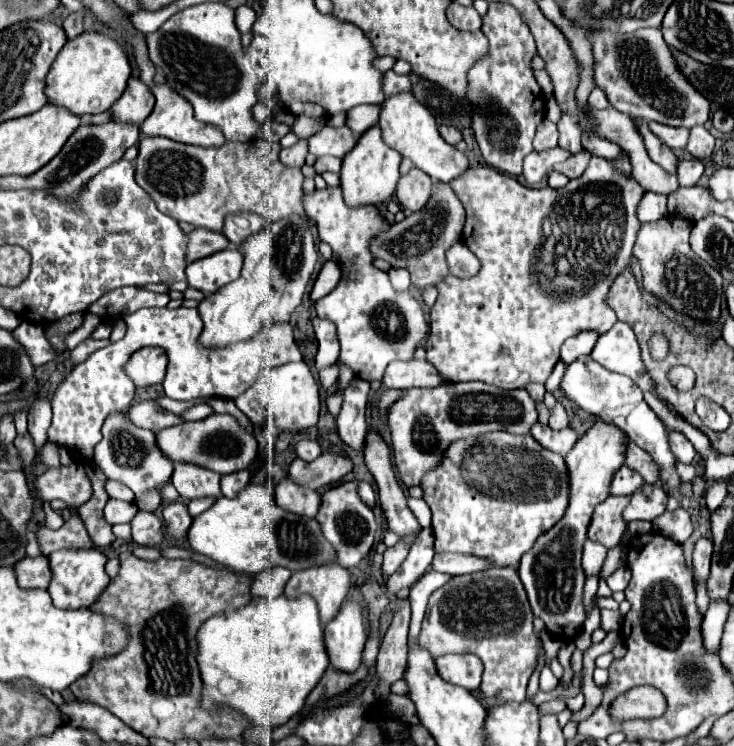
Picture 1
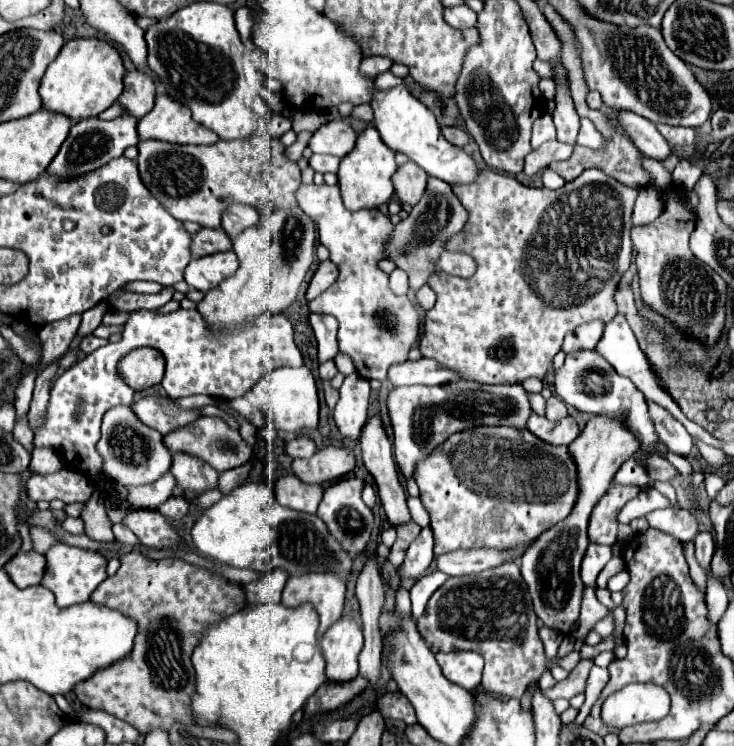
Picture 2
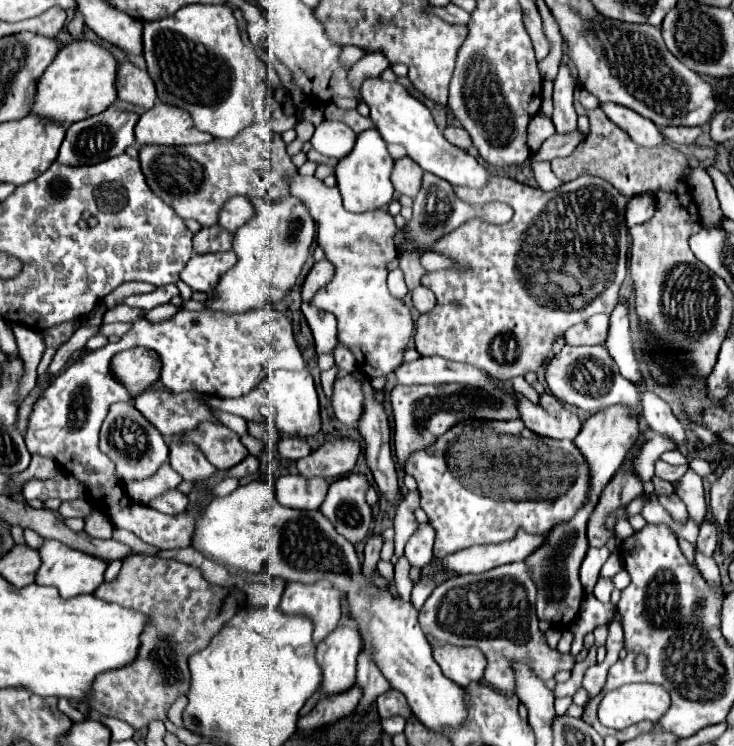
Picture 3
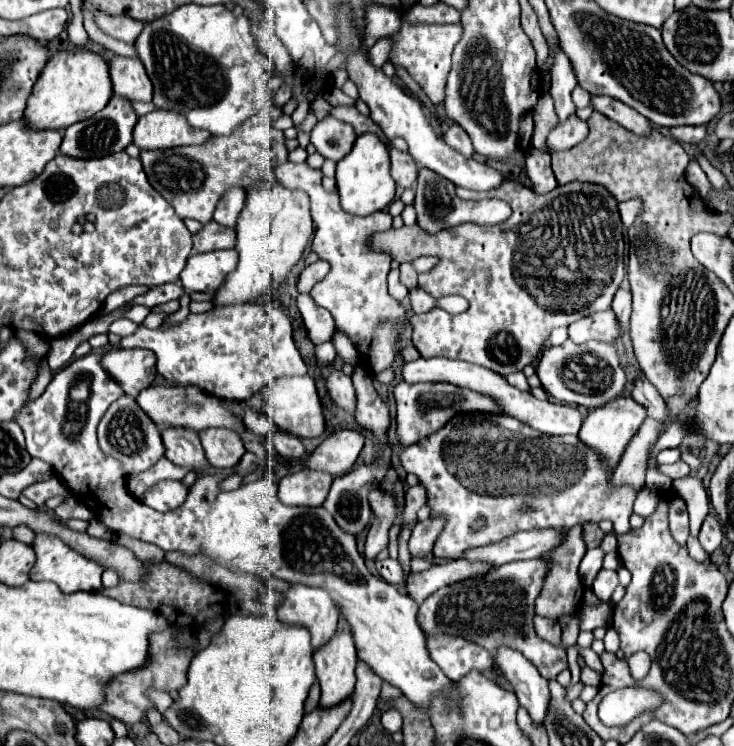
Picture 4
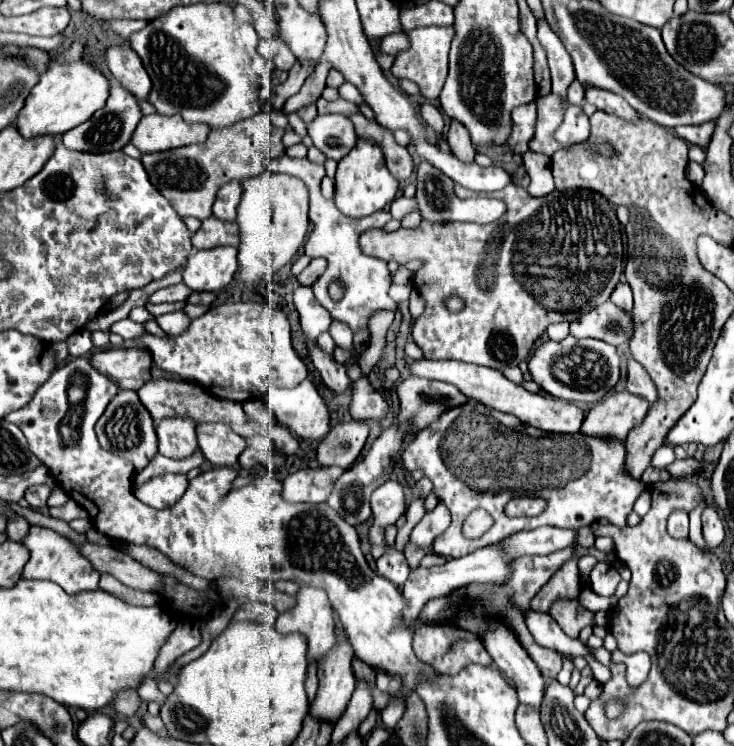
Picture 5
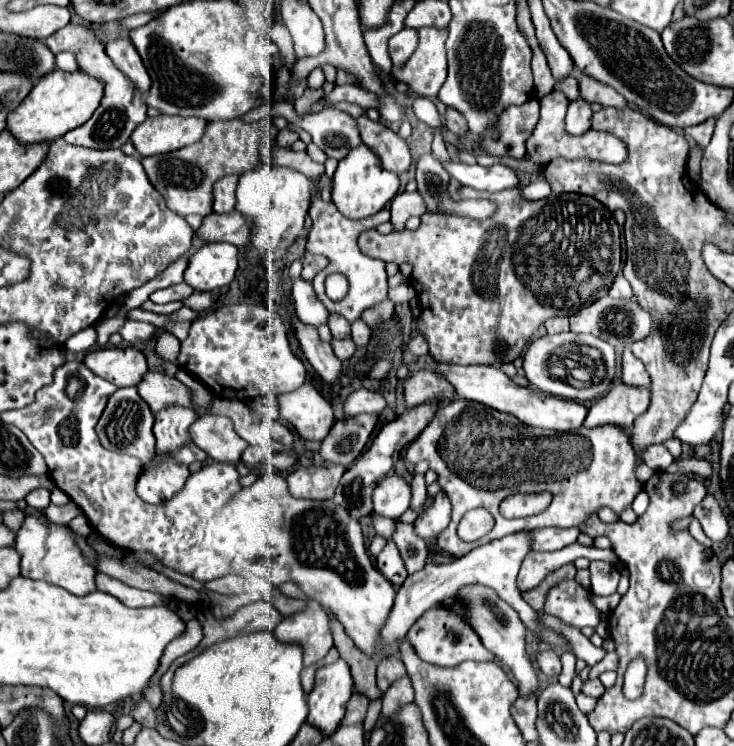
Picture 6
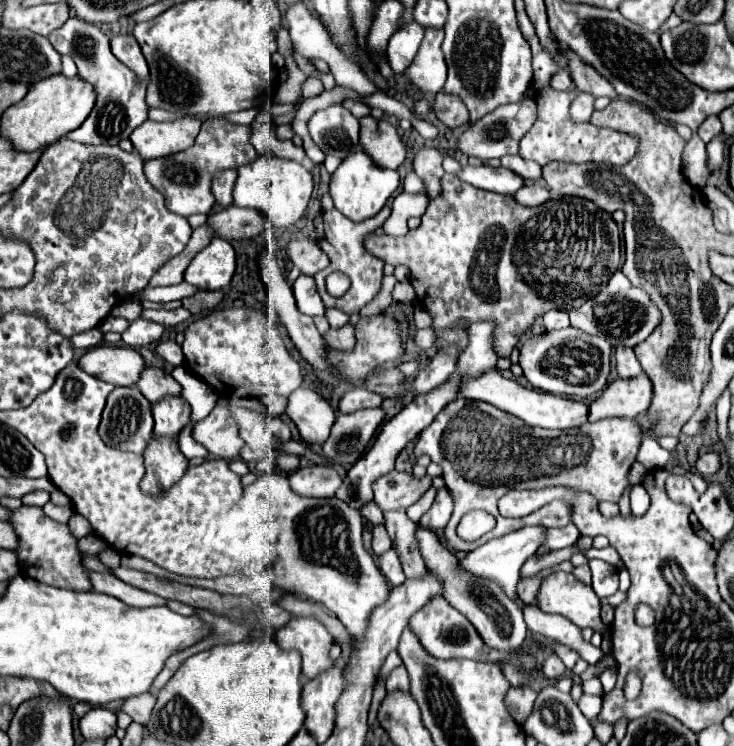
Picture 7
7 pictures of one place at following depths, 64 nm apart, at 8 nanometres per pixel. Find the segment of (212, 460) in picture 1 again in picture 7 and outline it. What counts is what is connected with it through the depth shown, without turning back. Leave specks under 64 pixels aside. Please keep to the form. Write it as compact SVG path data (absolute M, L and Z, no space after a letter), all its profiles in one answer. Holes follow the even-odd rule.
M220 398L214 410L194 426L194 438L216 458L234 460L238 458L244 440L238 434L232 414L228 412L228 408L224 408L224 400L228 398Z

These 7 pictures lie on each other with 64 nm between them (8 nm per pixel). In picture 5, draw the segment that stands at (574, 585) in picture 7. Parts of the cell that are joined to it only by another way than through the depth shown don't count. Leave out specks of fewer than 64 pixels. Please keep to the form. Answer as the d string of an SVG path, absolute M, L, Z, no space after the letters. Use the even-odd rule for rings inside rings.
M556 600L556 604L552 604L552 618L560 624L560 628L572 636L578 638L578 632L584 626L594 626L594 612L586 610L584 606L580 606L580 600Z

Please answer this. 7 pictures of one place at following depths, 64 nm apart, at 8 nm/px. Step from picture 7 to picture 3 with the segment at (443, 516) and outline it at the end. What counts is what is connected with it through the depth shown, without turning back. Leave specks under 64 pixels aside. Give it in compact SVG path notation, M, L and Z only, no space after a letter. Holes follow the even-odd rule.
M420 524L418 530L410 536L406 544L406 558L412 566L426 566L432 562L432 546L434 546L436 532L430 524Z

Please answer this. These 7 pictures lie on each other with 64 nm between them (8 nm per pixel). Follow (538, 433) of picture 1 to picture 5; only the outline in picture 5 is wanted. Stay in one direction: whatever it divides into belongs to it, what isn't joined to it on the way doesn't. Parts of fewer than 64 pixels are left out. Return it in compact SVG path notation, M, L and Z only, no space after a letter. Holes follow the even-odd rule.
M418 360L412 364L412 374L420 378L430 378L430 380L442 380L448 384L454 384L460 392L464 392L470 400L482 402L490 408L496 408L500 412L516 416L520 422L528 426L536 426L544 432L558 432L558 434L572 434L578 432L584 420L584 410L578 408L572 402L554 398L550 394L532 394L524 390L522 386L510 382L500 370L496 368L486 368L486 366L476 366L476 364L464 364L456 360Z

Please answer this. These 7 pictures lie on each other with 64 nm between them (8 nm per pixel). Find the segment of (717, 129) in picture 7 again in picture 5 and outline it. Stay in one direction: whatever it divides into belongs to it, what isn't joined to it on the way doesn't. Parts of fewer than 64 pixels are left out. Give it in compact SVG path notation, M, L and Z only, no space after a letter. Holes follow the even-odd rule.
M704 122L698 126L678 126L674 128L674 134L686 140L688 144L698 144L698 146L708 146L710 138L714 132L714 122Z

